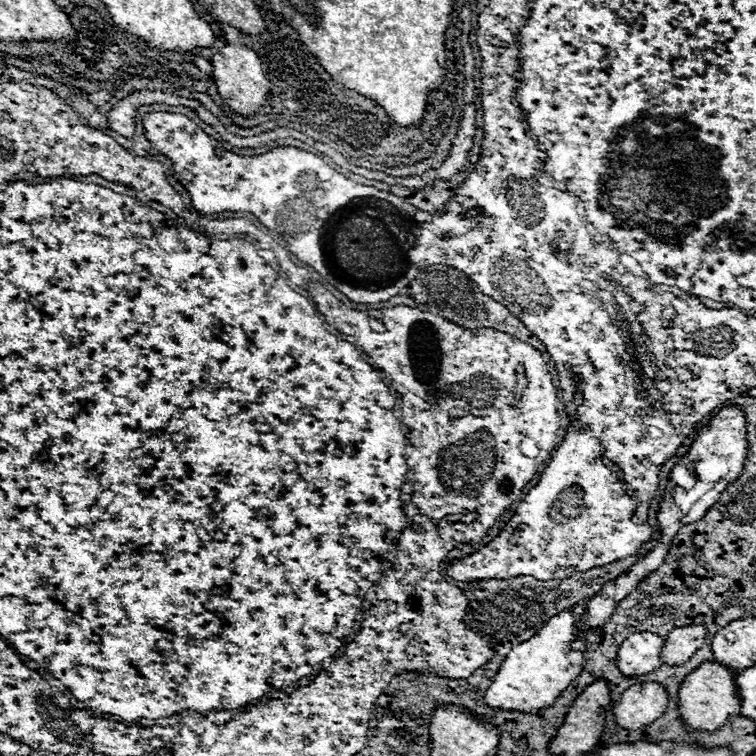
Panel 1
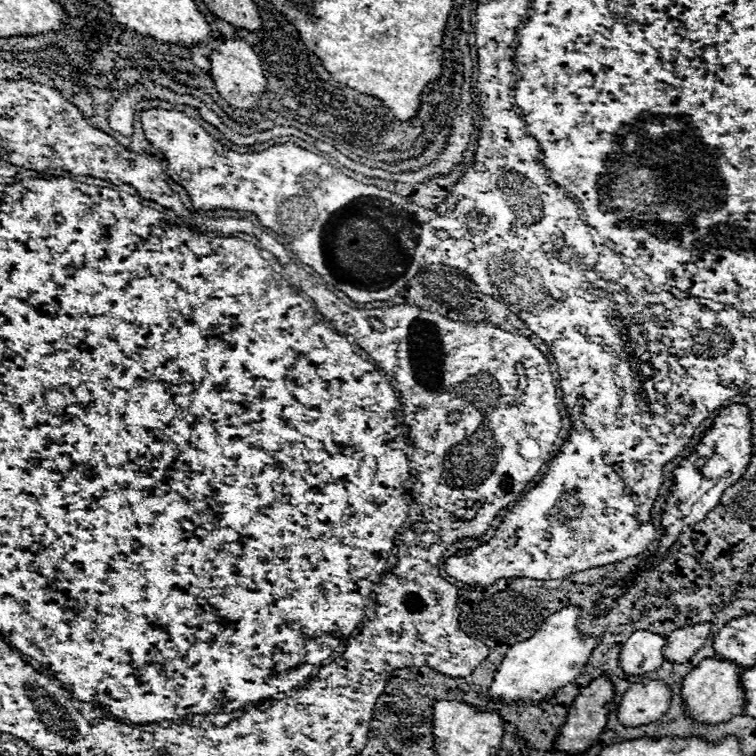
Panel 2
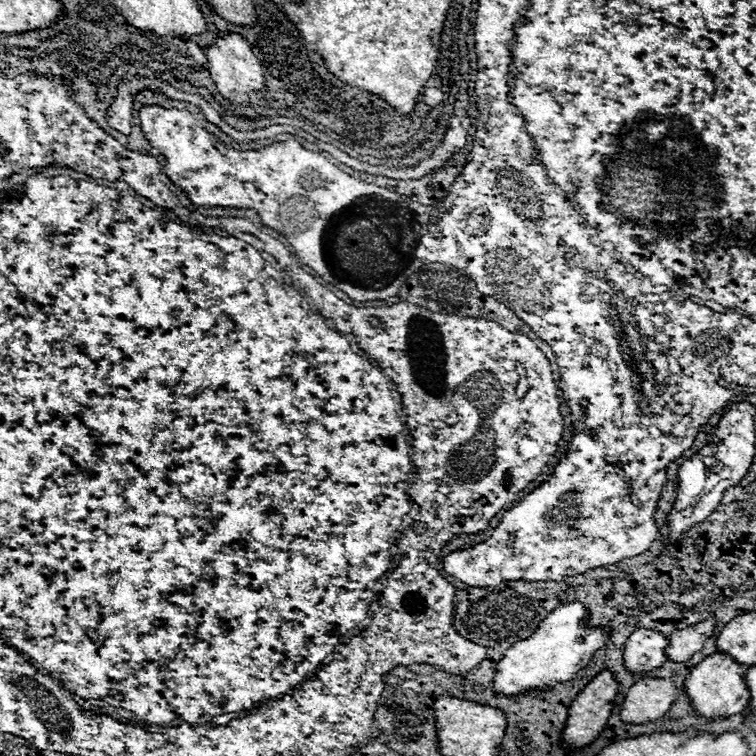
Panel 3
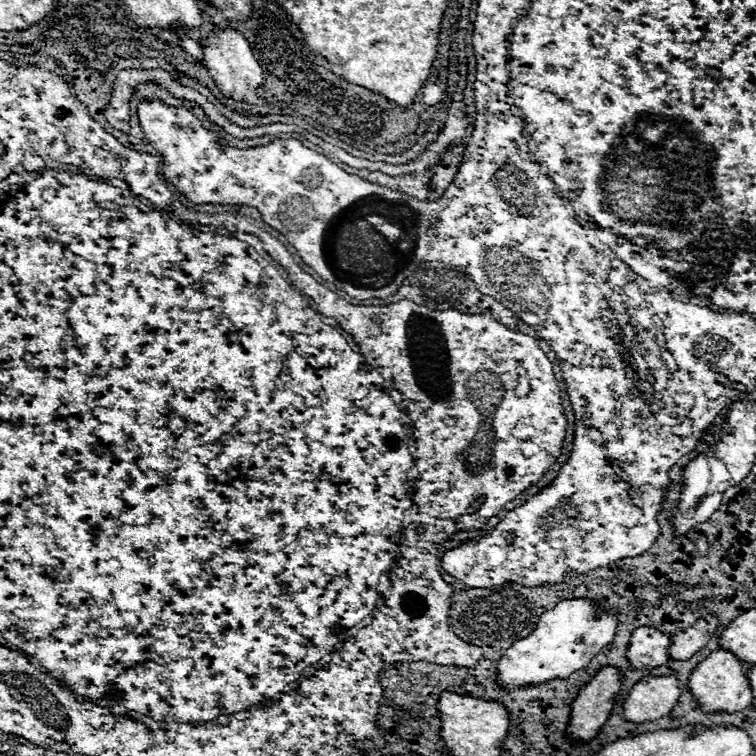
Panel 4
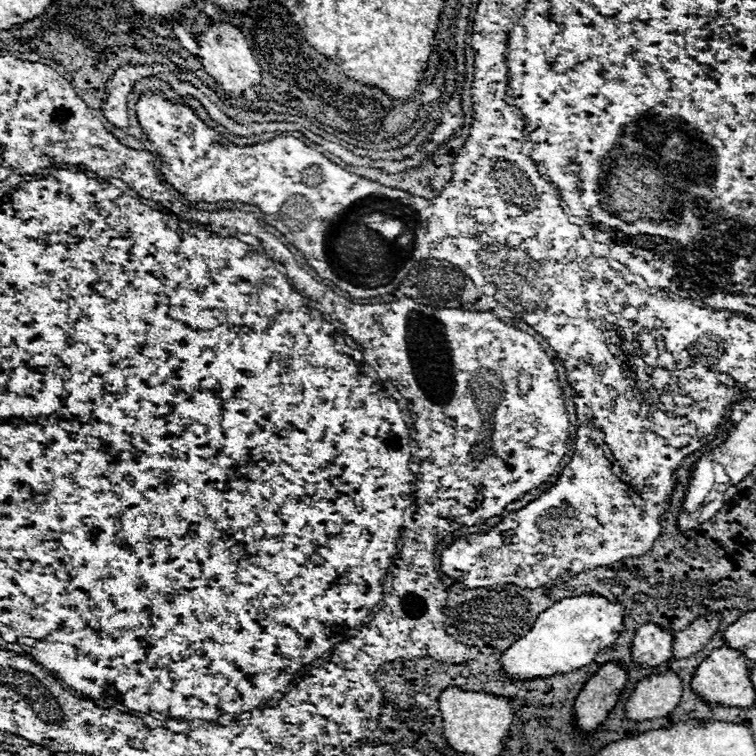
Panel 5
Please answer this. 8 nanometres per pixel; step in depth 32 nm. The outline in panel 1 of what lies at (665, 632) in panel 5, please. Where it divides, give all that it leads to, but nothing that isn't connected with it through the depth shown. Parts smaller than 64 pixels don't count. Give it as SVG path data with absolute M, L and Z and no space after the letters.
M636 632L620 644L616 664L624 676L640 676L660 668L664 638L652 632Z

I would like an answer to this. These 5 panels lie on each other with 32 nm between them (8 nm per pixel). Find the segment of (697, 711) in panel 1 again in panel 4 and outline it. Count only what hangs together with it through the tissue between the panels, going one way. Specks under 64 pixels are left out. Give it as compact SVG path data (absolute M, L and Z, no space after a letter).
M714 650L706 660L702 660L696 670L692 672L688 686L692 696L708 710L708 712L716 712L716 710L744 710L752 706L752 688L748 682L748 664L742 662L734 652L730 650Z

